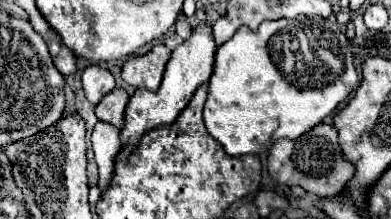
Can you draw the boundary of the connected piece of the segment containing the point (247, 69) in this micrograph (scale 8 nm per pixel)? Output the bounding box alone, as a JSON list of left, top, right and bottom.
[204,16,358,156]

